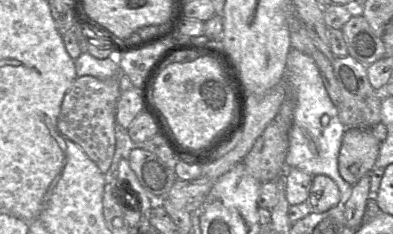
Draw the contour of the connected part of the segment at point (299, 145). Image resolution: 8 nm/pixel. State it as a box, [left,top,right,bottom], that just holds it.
[285,47,352,198]

